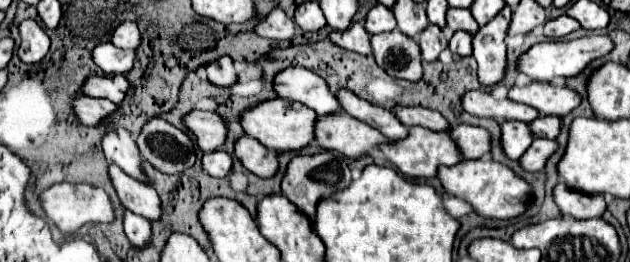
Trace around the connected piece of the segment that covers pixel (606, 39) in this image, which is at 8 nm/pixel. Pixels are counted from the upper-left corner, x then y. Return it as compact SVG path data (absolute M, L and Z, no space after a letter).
M582 36L578 40L564 40L564 42L542 42L532 46L522 58L520 58L520 72L532 76L534 80L552 82L554 78L572 78L582 74L594 60L606 56L612 52L614 42L610 36Z

